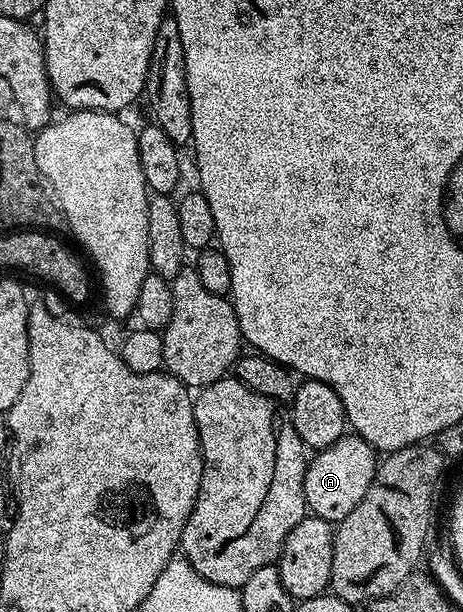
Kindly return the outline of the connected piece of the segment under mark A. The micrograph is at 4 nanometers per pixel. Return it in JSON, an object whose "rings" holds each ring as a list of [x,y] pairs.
{"rings":[[[345,433],[334,445],[324,447],[308,459],[304,474],[304,502],[307,510],[327,523],[337,524],[347,517],[350,509],[366,497],[366,489],[376,476],[378,452],[361,435]]]}

